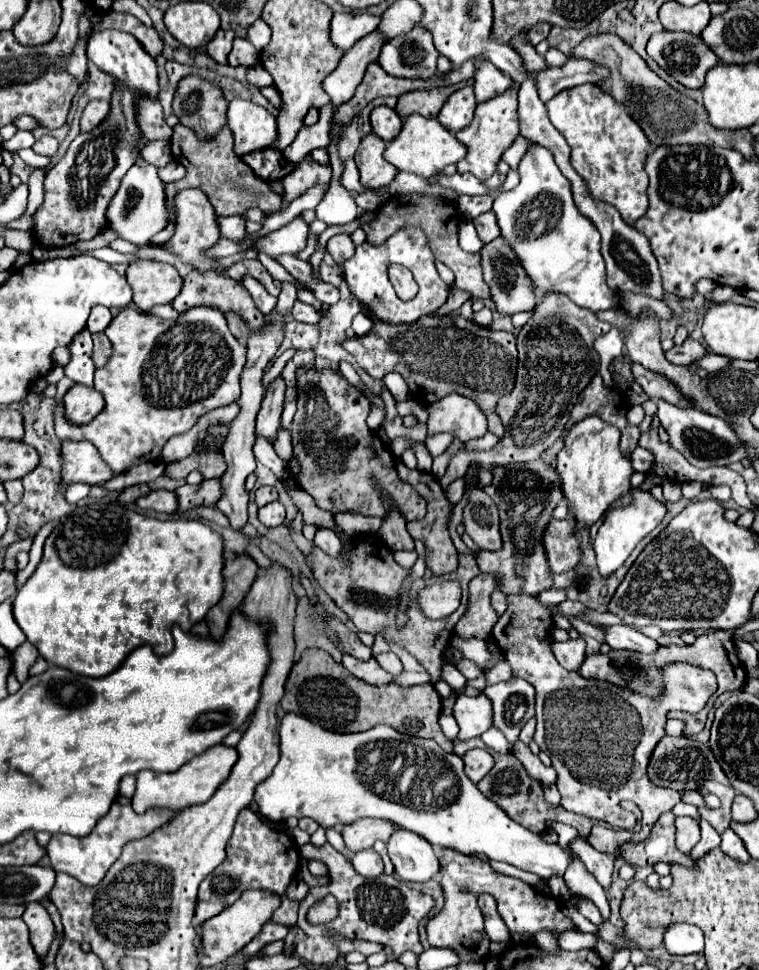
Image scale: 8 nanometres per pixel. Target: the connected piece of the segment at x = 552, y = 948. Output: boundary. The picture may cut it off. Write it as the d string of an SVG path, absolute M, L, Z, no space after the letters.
M537 932L535 936L533 936L533 940L535 940L535 944L539 946L539 948L543 948L543 950L549 950L549 952L557 952L559 948L557 948L557 938L555 938L555 934L551 934L551 932Z

